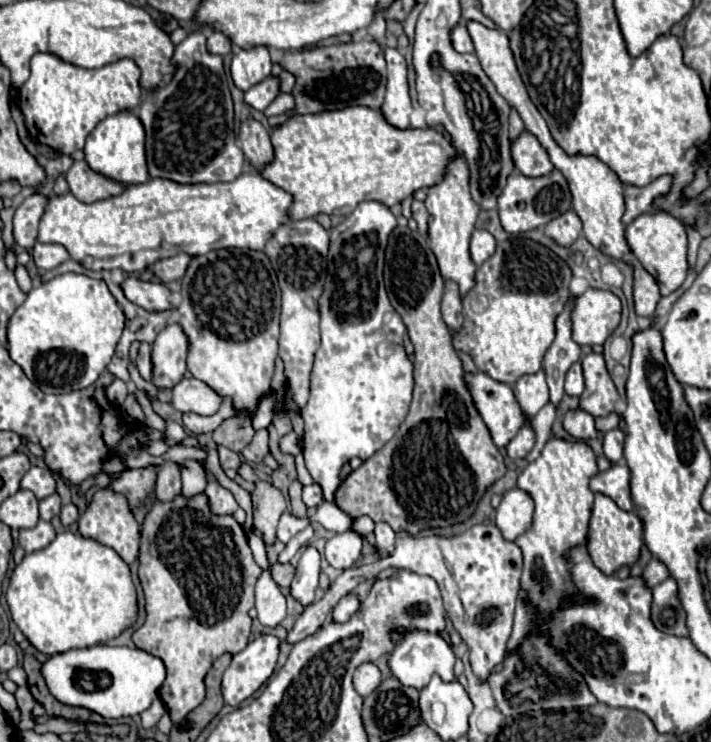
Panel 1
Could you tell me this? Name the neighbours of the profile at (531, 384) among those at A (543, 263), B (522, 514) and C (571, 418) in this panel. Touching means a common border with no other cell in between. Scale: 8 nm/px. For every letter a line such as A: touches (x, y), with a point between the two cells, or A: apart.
A: touches (526, 373)
B: apart
C: apart

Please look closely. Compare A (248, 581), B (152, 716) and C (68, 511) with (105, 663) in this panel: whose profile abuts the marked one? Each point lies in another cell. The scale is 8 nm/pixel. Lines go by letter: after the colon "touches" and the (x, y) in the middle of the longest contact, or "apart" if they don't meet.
A: touches (160, 660)
B: touches (149, 706)
C: apart

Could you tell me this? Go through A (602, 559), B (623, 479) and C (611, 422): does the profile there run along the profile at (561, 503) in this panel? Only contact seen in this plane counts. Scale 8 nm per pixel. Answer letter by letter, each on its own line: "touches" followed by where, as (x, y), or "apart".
A: touches (589, 518)
B: touches (589, 480)
C: apart

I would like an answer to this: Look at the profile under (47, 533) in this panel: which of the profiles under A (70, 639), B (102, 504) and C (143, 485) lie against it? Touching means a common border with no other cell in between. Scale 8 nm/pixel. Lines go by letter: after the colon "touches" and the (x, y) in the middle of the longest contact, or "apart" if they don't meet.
A: touches (44, 545)
B: apart
C: apart

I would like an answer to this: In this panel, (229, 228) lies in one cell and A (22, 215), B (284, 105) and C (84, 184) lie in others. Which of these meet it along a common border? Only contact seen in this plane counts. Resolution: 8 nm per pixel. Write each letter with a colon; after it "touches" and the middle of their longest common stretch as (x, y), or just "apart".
A: touches (41, 217)
B: apart
C: touches (98, 199)

